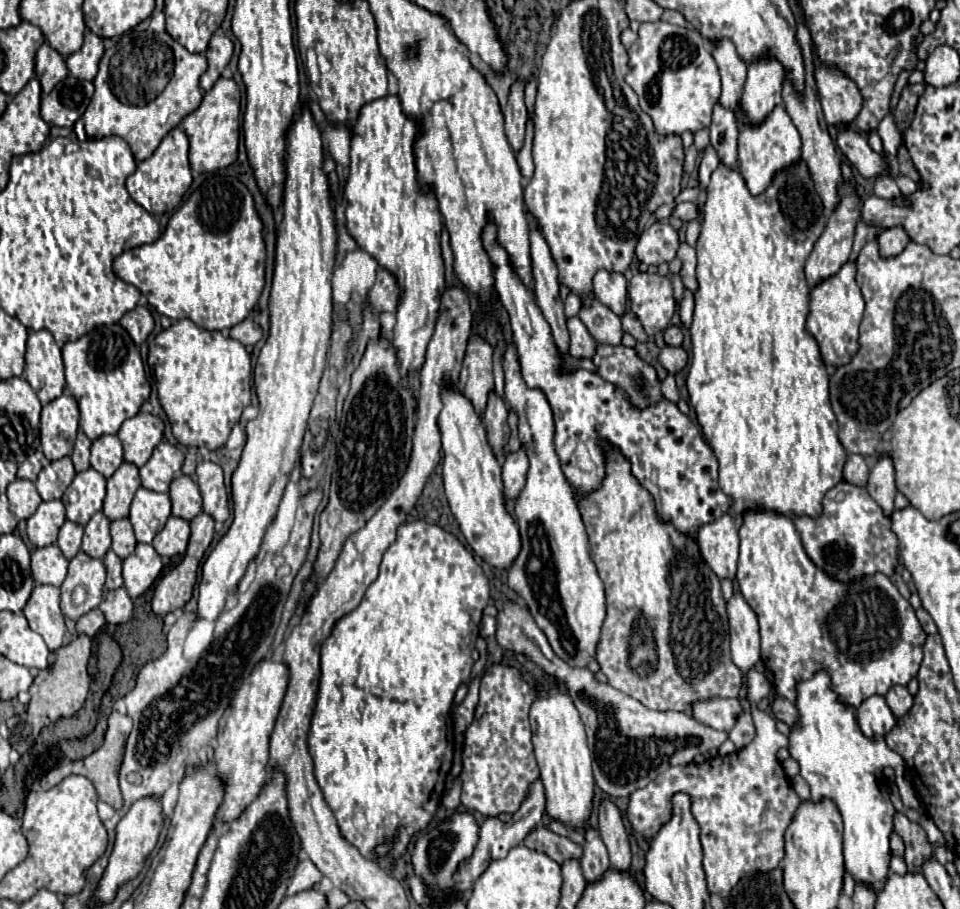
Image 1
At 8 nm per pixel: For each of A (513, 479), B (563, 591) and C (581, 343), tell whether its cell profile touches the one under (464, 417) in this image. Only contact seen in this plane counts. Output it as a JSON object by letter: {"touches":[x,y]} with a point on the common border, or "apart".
{"A":{"touches":[502,483]},"B":{"touches":[520,540]},"C":"apart"}

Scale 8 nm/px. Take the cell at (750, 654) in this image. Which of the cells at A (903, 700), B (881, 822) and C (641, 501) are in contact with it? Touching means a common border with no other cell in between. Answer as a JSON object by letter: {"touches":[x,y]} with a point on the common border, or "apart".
{"A":"apart","B":"apart","C":{"touches":[729,642]}}

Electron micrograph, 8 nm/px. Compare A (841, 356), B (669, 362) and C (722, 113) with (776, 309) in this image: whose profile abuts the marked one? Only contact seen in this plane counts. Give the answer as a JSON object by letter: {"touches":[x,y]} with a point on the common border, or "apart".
{"A":{"touches":[812,334]},"B":{"touches":[688,360]},"C":{"touches":[728,166]}}

